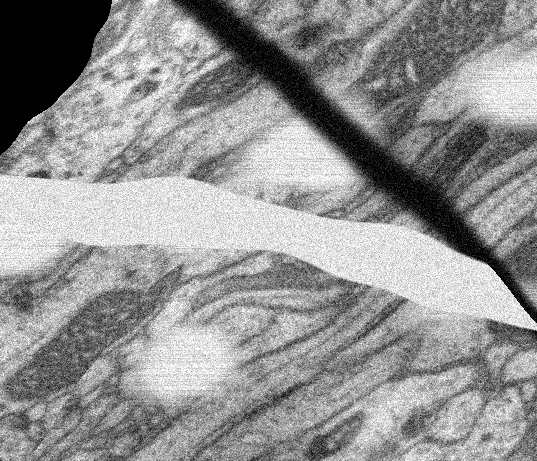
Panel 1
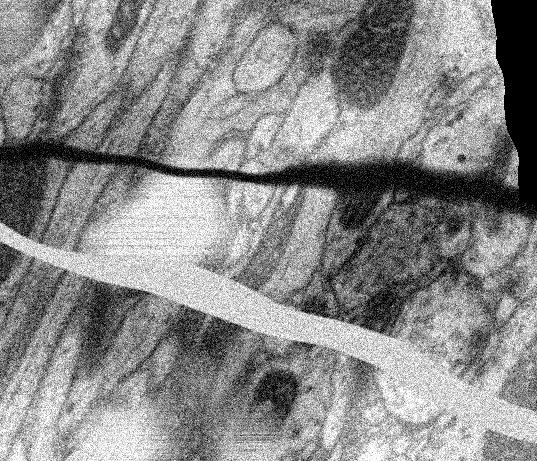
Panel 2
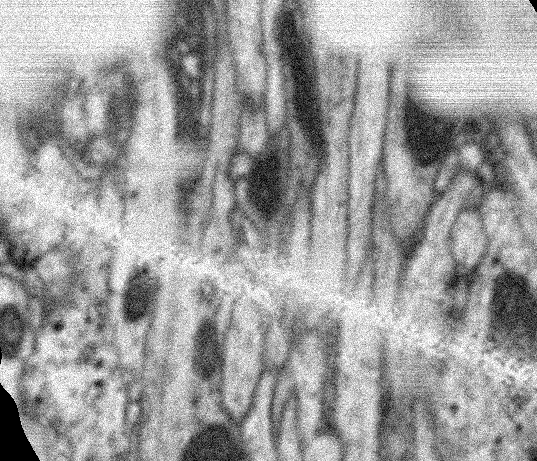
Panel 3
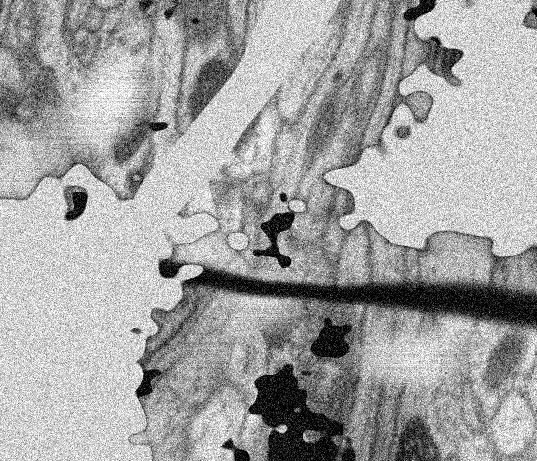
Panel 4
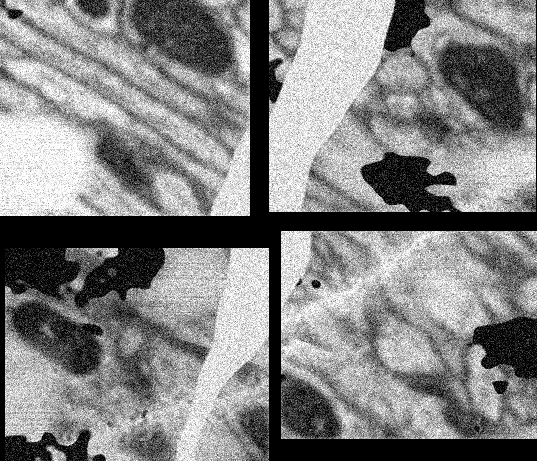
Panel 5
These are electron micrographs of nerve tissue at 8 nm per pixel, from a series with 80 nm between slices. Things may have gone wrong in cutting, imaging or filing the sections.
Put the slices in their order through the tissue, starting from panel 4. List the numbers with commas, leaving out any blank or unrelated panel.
4, 5, 2, 1, 3

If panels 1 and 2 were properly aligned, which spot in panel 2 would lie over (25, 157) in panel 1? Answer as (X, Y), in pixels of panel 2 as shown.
(496, 153)

